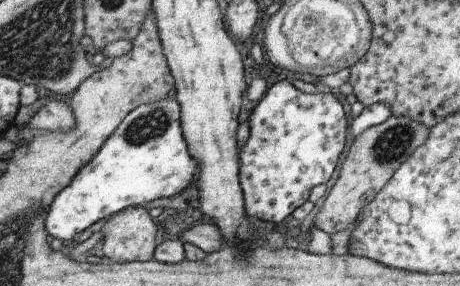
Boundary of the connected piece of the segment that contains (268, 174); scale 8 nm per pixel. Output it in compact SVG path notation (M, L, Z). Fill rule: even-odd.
M279 80L267 86L248 119L247 141L238 155L238 184L244 201L244 212L247 218L253 217L263 223L269 221L273 226L283 224L296 207L307 201L311 187L325 183L335 171L335 165L347 140L345 111L331 93L303 93L287 80Z

